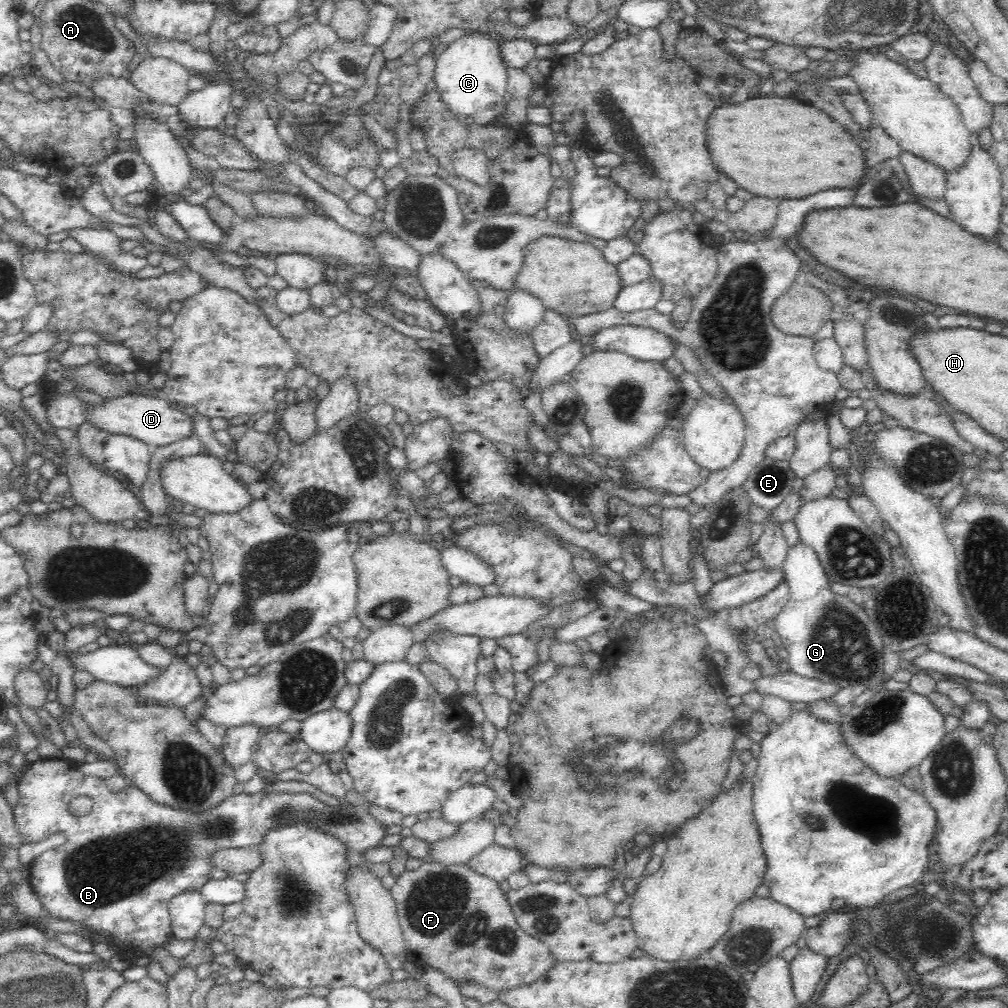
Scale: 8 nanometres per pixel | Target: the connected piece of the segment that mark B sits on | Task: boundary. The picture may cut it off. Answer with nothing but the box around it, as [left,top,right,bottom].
[14,757,390,953]

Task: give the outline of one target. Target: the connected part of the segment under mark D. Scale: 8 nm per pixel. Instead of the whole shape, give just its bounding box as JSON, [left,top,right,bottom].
[90,396,197,447]

